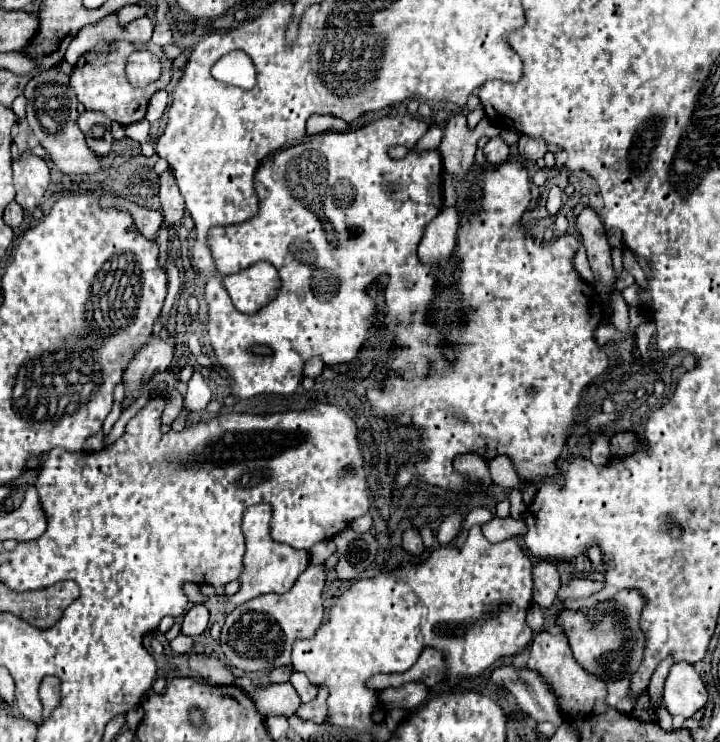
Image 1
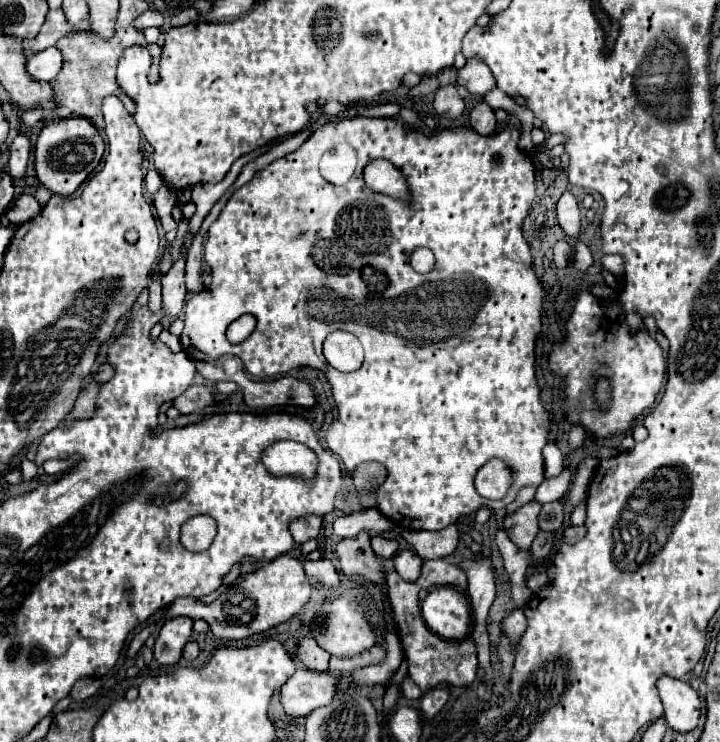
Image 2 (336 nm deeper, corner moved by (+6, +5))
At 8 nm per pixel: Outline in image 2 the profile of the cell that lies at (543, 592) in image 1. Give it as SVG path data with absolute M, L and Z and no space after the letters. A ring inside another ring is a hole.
M529 502L521 508L517 508L515 512L507 514L503 520L503 528L507 532L507 536L519 546L519 548L529 548L533 538L539 532L537 526L537 516L539 516L541 504L539 502Z

